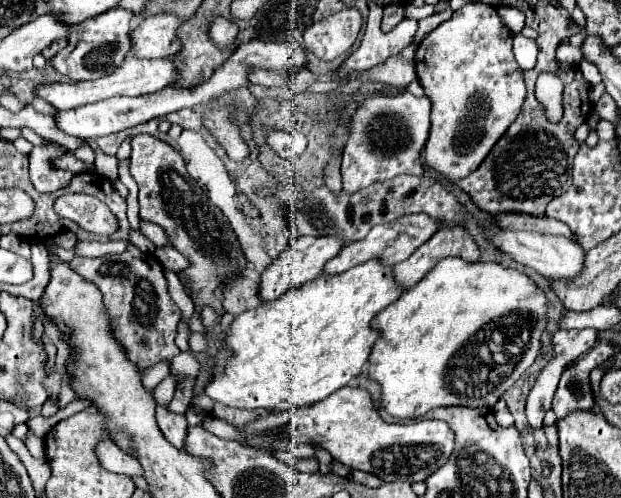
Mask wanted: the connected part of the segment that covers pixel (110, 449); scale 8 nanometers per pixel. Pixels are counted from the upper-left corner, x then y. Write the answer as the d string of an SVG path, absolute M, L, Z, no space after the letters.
M106 441L102 445L98 445L98 459L102 461L102 465L114 473L126 473L126 475L134 475L134 477L144 477L144 469L142 465L132 459L130 455L126 455L116 443Z

